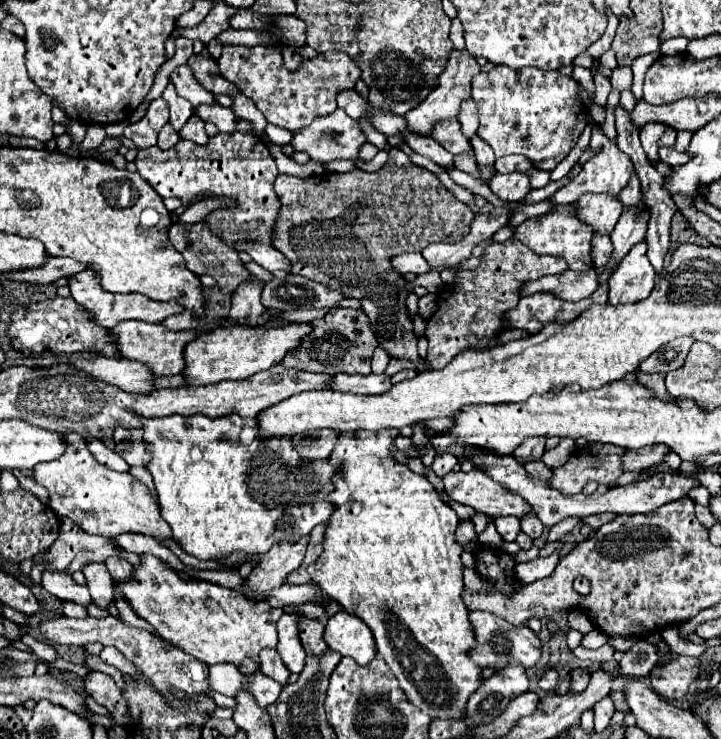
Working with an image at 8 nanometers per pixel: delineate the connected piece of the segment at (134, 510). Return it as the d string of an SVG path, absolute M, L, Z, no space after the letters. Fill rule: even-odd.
M80 434L64 436L64 444L66 452L60 458L34 466L34 480L48 490L50 508L58 516L68 516L88 534L106 538L122 532L142 532L156 540L172 536L168 522L160 516L158 504L142 482L128 472L116 472L100 464Z

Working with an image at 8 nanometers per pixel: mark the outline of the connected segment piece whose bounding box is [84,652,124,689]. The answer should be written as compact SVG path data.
M85 652L84 663L91 670L96 670L112 676L112 678L116 682L116 685L121 689L124 688L122 672L120 672L120 670L118 670L114 666L110 666L103 662L98 655L90 655Z

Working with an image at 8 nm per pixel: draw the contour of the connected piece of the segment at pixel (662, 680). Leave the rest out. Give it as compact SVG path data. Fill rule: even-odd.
M664 638L658 640L658 664L650 672L650 686L666 700L680 700L688 692L688 686L700 674L700 658L674 656L670 658L670 646Z

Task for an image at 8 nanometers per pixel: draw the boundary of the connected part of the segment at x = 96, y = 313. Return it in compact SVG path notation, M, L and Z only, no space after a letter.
M82 270L78 274L72 274L68 278L68 288L72 290L72 298L94 316L94 322L98 322L100 326L104 326L106 330L114 328L118 322L122 320L144 320L144 322L152 322L152 324L160 324L164 318L172 316L172 314L180 314L182 306L178 306L176 302L156 302L146 298L144 294L112 294L106 292L98 278L94 276L92 270Z

